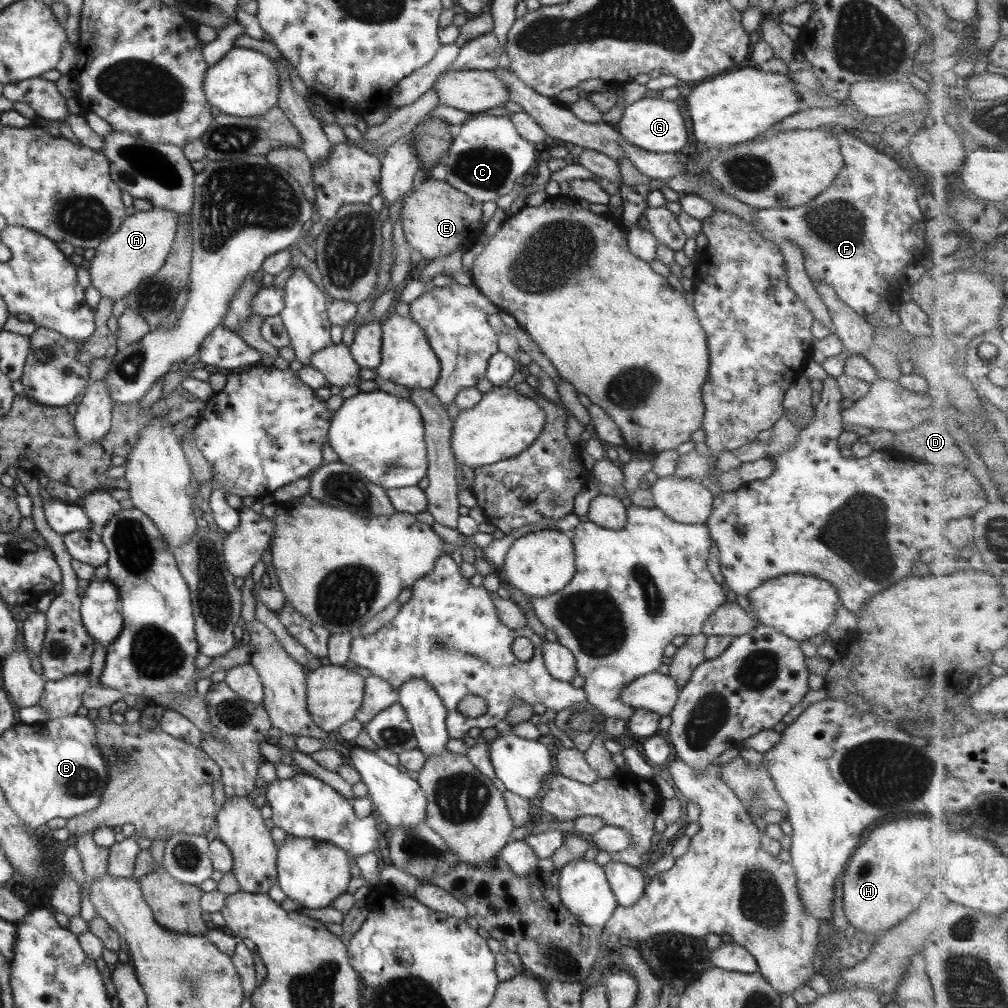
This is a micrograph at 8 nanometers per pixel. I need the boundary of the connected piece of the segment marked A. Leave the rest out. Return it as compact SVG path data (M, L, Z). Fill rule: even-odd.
M153 206L147 211L125 216L119 228L94 249L95 255L87 269L89 286L95 287L101 297L115 302L124 299L142 280L153 276L167 260L173 245L177 216L173 211Z

